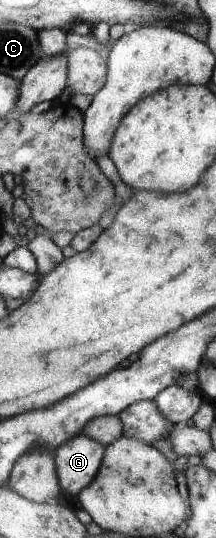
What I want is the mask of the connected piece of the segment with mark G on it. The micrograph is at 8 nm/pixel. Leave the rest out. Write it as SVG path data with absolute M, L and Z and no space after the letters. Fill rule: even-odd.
M83 433L76 435L69 442L65 442L61 447L58 447L56 450L56 464L62 490L69 495L78 496L81 490L85 490L90 483L94 482L105 456L106 445Z

